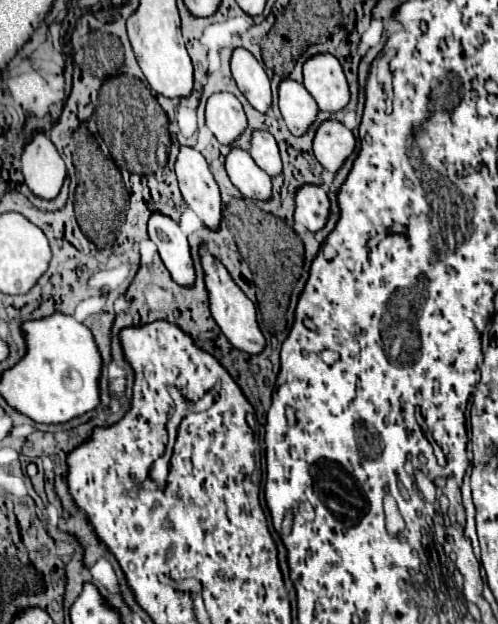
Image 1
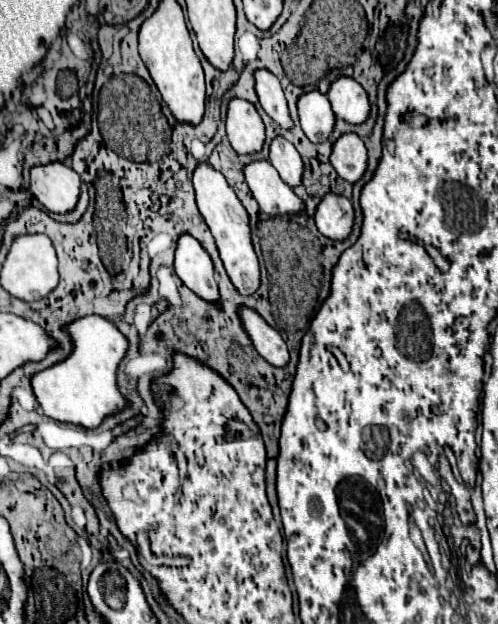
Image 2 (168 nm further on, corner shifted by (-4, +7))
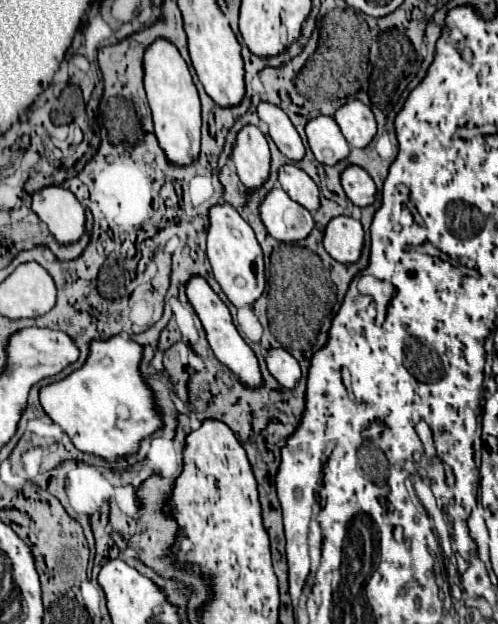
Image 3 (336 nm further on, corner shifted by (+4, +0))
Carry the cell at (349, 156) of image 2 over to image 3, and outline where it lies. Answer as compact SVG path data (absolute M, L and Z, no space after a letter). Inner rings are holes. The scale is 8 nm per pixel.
M348 165L340 175L340 183L342 183L348 199L352 203L356 203L358 207L370 205L374 201L376 185L374 185L372 177L360 165Z

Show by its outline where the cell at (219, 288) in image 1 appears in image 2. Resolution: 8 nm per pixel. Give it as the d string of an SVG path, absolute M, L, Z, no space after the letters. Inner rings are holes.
M240 308L240 316L244 320L244 326L246 326L258 354L272 366L284 368L290 360L290 352L288 352L284 338L280 336L280 332L274 330L272 326L268 326L264 322L264 318L250 308Z

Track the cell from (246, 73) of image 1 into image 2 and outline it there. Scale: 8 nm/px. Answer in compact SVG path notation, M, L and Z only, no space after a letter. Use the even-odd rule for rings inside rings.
M258 70L256 74L256 94L260 98L260 104L264 108L264 112L284 130L290 130L294 126L290 112L288 112L288 104L282 92L282 86L278 82L278 78L268 72L268 70Z

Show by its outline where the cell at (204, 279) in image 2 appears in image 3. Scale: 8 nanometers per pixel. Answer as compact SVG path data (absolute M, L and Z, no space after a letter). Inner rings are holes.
M192 275L192 277L188 279L188 283L186 283L186 295L188 295L188 301L190 301L190 305L194 307L198 319L202 321L202 327L204 327L204 331L206 331L206 339L208 339L214 355L218 357L218 361L220 361L222 365L226 365L244 385L254 387L256 383L260 383L262 375L260 375L258 361L256 361L252 349L244 343L244 339L240 337L240 333L236 331L228 307L226 307L226 305L222 303L222 299L212 291L212 287L206 283L206 279L200 277L200 275Z

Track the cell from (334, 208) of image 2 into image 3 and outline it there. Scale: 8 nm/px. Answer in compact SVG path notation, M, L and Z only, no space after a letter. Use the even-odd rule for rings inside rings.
M334 217L324 229L324 249L340 263L354 263L360 257L364 231L352 217Z

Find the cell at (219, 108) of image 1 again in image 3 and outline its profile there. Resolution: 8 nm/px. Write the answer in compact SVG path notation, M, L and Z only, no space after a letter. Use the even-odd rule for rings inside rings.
M244 125L232 145L230 161L246 189L262 185L270 171L270 151L266 137L256 125Z

